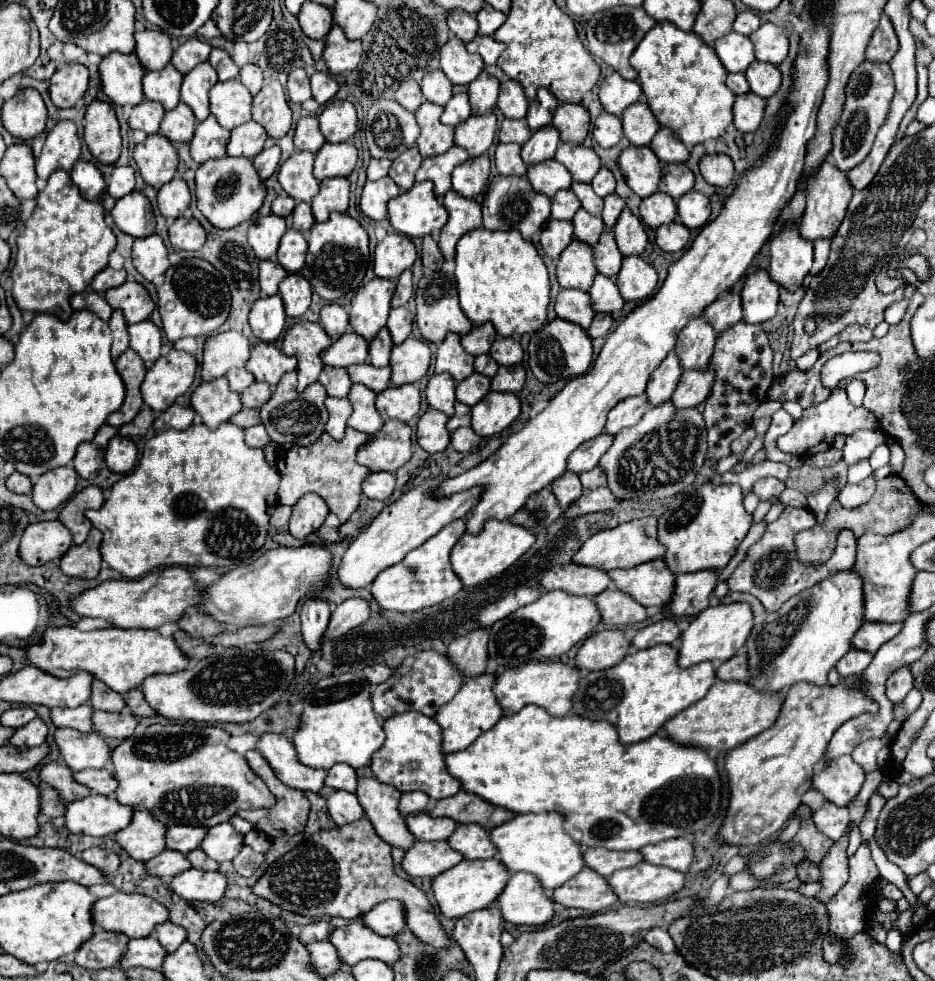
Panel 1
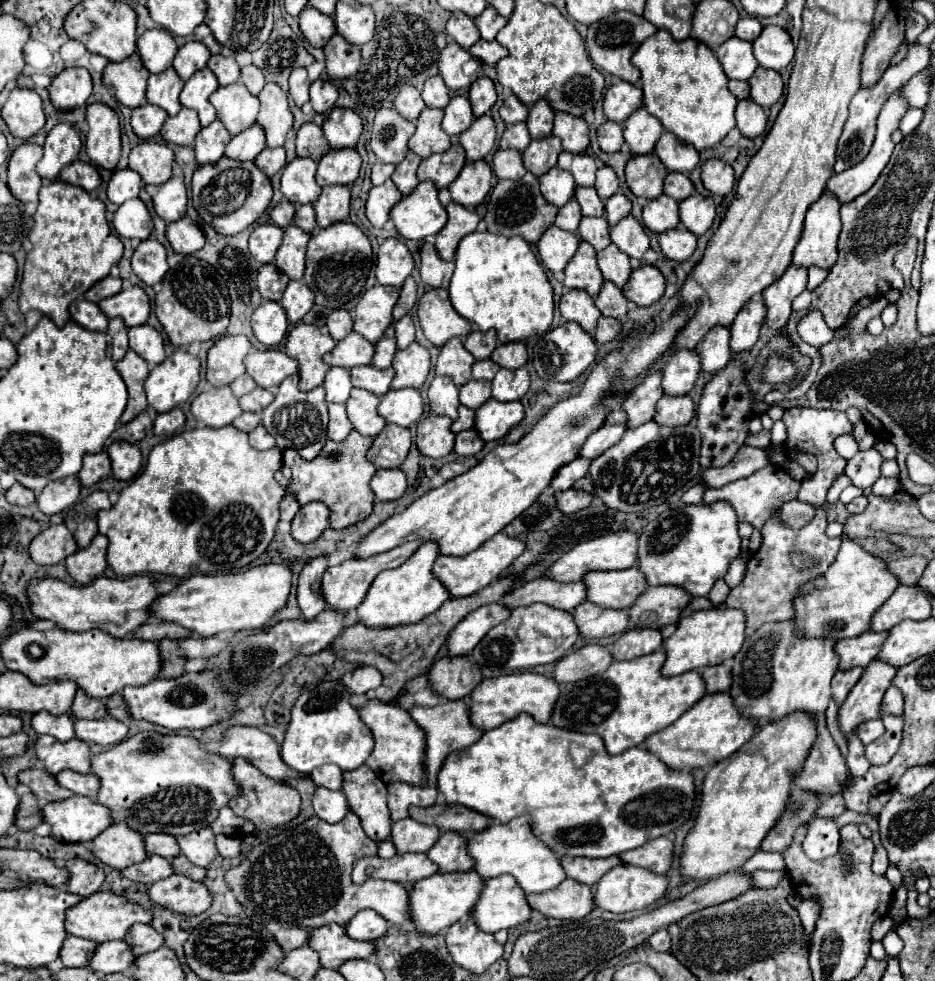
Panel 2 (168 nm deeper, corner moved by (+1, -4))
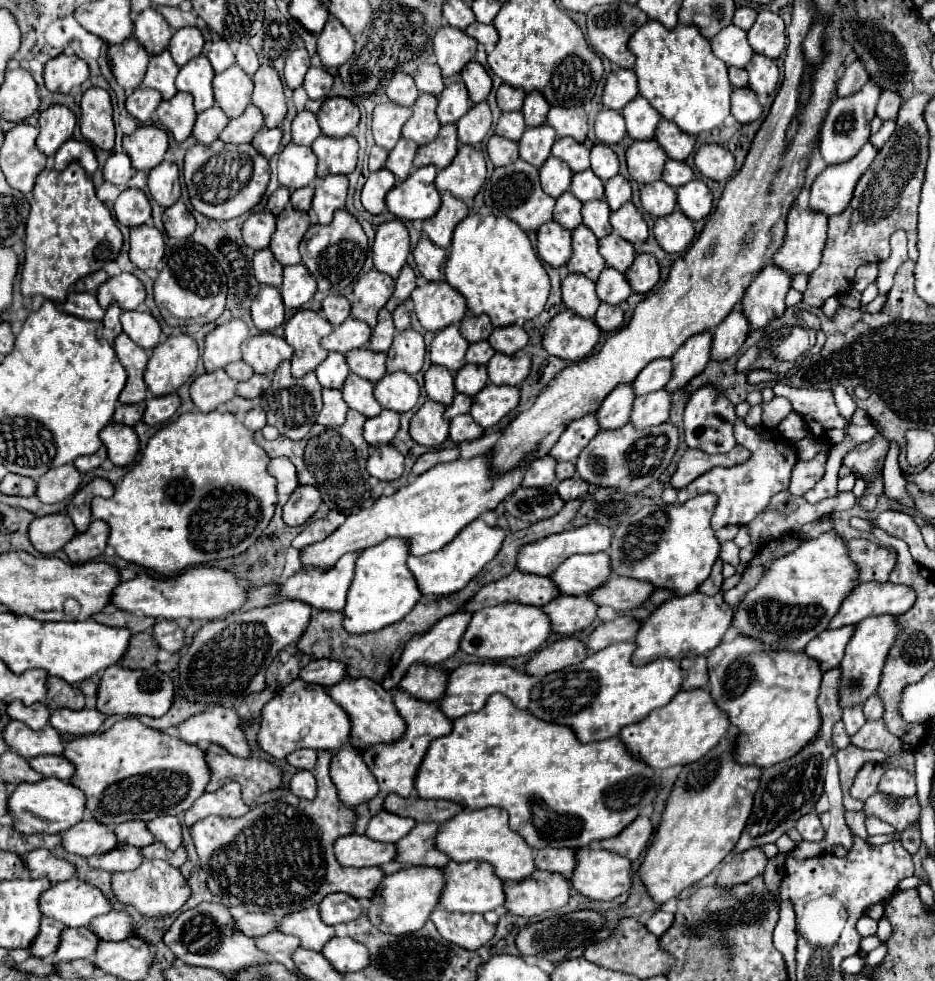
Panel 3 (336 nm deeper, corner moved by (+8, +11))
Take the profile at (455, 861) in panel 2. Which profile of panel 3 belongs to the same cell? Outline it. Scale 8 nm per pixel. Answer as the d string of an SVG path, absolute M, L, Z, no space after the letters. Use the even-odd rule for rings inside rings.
M419 823L415 825L409 835L401 837L395 843L397 857L395 861L401 865L427 865L427 867L441 867L449 861L445 853L433 849L433 837L437 833L435 823Z

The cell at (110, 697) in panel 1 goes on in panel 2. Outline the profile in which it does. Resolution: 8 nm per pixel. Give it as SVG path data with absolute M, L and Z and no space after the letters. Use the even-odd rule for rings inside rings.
M82 688L76 692L74 704L72 704L72 714L76 718L90 718L90 720L98 720L108 716L108 710L104 708L104 702L90 698Z

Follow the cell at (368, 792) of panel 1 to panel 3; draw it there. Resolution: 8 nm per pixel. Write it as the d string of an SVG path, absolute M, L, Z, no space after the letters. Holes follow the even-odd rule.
M353 747L339 749L333 755L329 769L337 795L341 797L341 803L347 807L365 803L379 793L375 777L361 759L361 753Z

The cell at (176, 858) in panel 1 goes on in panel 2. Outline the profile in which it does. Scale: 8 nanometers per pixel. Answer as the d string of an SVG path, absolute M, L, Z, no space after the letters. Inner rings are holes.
M148 856L144 862L140 864L132 864L128 868L122 870L122 874L128 880L140 882L140 884L154 884L156 880L164 880L168 876L172 876L172 864L160 856Z

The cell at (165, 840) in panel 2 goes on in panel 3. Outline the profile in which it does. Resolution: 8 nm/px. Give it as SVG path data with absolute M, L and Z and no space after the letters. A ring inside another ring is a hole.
M127 821L127 823L119 823L113 827L113 833L119 841L119 845L133 845L133 847L147 847L151 845L155 839L153 835L145 829L145 823L141 821Z

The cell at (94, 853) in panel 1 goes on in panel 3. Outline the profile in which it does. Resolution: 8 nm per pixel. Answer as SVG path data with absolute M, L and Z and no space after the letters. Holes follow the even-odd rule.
M47 849L29 851L23 857L23 861L25 861L25 867L29 869L31 879L47 877L51 883L59 883L59 881L71 879L73 873L75 873L75 867L71 863L53 857Z

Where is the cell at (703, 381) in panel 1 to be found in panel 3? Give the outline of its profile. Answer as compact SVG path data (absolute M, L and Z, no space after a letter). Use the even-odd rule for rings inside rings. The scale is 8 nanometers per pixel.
M665 391L647 393L633 401L629 423L635 429L647 429L653 425L661 425L667 421L669 409L671 409L669 393L665 393Z

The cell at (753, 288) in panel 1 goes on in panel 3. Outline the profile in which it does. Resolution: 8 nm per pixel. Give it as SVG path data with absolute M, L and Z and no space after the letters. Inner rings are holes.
M733 309L713 331L711 361L727 361L733 357L747 339L747 333L749 329L745 317L741 315L741 309Z

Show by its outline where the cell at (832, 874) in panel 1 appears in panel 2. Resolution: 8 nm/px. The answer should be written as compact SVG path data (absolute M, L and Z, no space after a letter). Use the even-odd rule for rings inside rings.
M802 900L802 904L796 910L804 922L802 926L808 928L808 934L812 934L812 928L814 928L818 914L820 914L820 904L816 904L816 900Z

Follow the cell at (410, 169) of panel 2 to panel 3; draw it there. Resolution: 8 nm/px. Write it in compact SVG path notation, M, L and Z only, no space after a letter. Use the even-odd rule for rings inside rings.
M399 139L399 143L395 145L395 149L389 153L389 159L387 159L387 169L399 179L399 181L405 181L411 171L413 171L413 157L417 153L419 145L409 141L409 139Z

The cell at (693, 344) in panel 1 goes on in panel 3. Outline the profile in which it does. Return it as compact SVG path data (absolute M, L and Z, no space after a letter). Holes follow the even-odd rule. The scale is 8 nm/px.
M655 359L651 361L631 383L635 397L641 397L645 393L653 393L665 387L671 373L671 359Z

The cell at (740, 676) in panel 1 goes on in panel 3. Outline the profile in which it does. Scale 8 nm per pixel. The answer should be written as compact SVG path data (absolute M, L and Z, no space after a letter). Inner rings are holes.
M685 657L681 661L683 669L683 685L681 689L705 689L707 687L707 659L705 657Z

